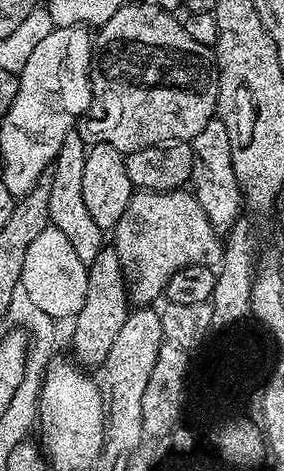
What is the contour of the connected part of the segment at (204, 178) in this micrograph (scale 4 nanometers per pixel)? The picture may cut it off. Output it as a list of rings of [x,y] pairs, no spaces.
[[[217,117],[210,119],[205,125],[205,129],[201,129],[201,133],[197,133],[197,137],[190,140],[190,145],[193,153],[191,183],[193,184],[194,197],[201,205],[201,209],[205,209],[205,213],[215,230],[220,233],[227,233],[235,223],[240,222],[239,206],[244,206],[245,203],[243,192],[239,190],[237,173],[233,173],[233,145],[229,145],[229,129],[225,129],[225,125]]]

